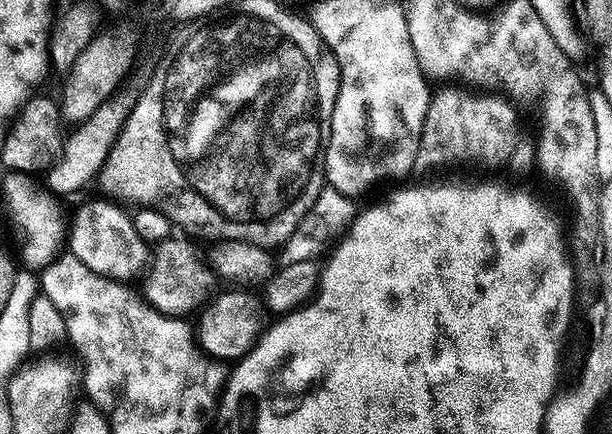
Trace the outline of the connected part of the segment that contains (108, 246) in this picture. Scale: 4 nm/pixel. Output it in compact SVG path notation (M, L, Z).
M89 200L86 204L79 205L77 213L73 216L73 225L70 228L68 225L67 228L67 248L69 244L68 251L75 258L79 258L79 262L83 262L83 266L93 267L95 274L103 274L112 280L127 282L137 271L140 273L146 267L149 248L147 241L139 238L133 225L132 215L128 211L125 213L120 208L120 206L122 207L120 203L117 204L108 204L105 200Z

